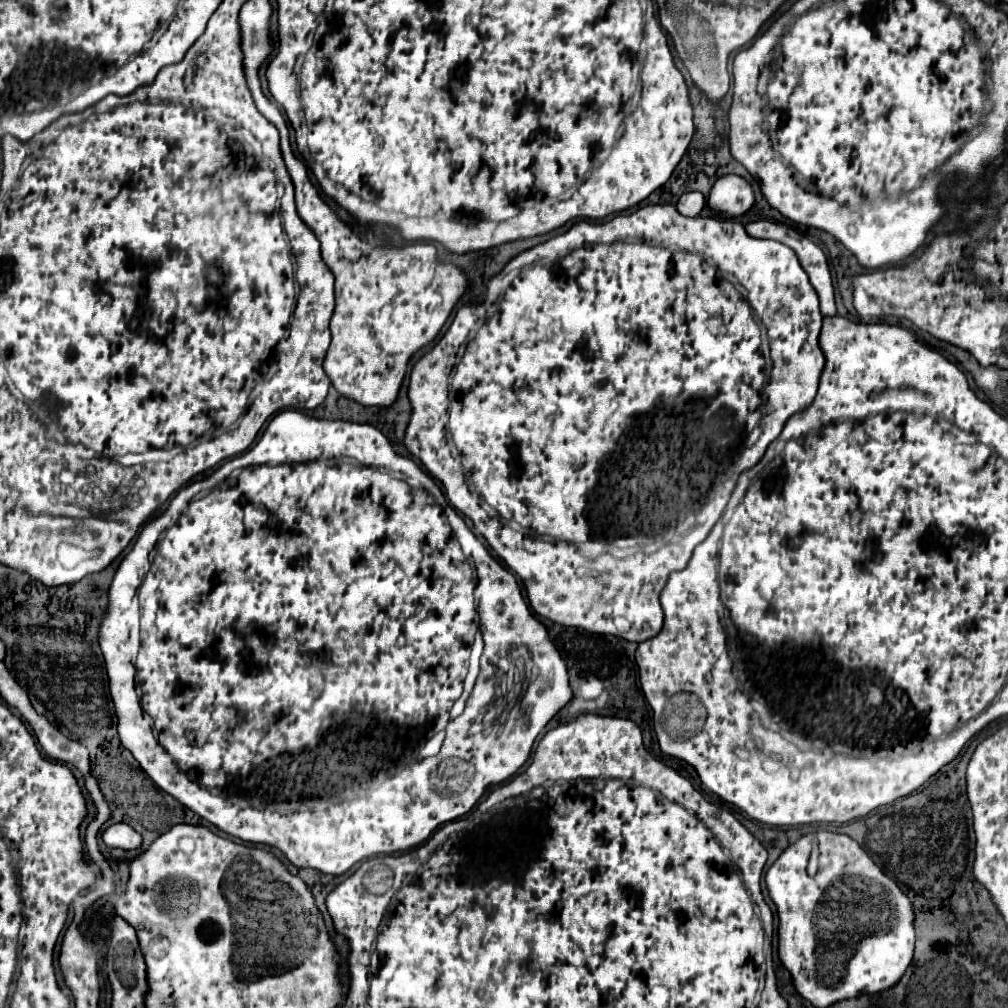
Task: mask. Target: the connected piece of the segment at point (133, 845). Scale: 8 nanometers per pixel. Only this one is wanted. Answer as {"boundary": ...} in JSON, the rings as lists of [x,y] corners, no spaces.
{"boundary":[[[113,824],[105,830],[103,834],[103,842],[109,846],[109,848],[119,848],[119,850],[139,850],[141,844],[143,844],[143,838],[133,830],[129,828],[127,824]]]}

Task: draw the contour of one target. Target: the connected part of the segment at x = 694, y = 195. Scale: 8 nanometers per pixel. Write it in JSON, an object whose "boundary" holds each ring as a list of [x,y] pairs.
{"boundary":[[[687,192],[677,202],[677,210],[683,216],[699,216],[703,206],[705,206],[705,196],[701,192]]]}

